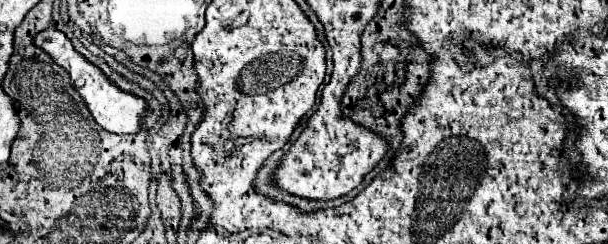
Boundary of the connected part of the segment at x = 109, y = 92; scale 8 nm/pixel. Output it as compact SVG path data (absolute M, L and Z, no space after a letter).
M49 27L49 29L35 35L35 45L39 45L43 51L47 51L61 67L65 67L69 71L71 81L75 83L79 95L83 97L83 101L87 103L95 121L103 129L107 129L109 133L119 133L119 135L135 135L141 131L141 119L149 111L147 101L143 97L137 97L135 93L119 89L115 83L111 83L109 77L99 67L89 63L81 53L75 51L73 43L67 39L65 33L61 33L55 27Z

